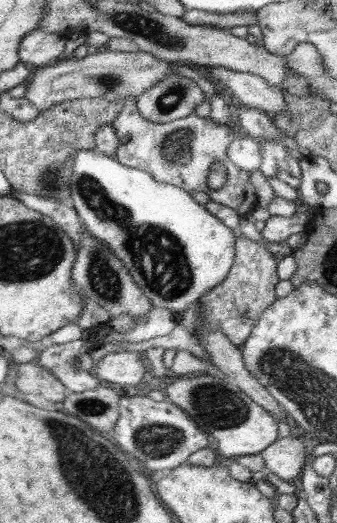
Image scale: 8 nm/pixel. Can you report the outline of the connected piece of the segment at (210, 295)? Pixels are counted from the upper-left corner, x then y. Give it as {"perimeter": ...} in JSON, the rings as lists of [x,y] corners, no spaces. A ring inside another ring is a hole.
{"perimeter":[[[243,235],[236,237],[235,248],[234,263],[226,279],[218,286],[206,291],[199,301],[204,306],[202,308],[204,327],[210,325],[206,331],[220,329],[236,347],[242,348],[262,315],[262,311],[277,300],[274,288],[279,282],[278,257],[268,251],[262,243],[247,239]]]}

